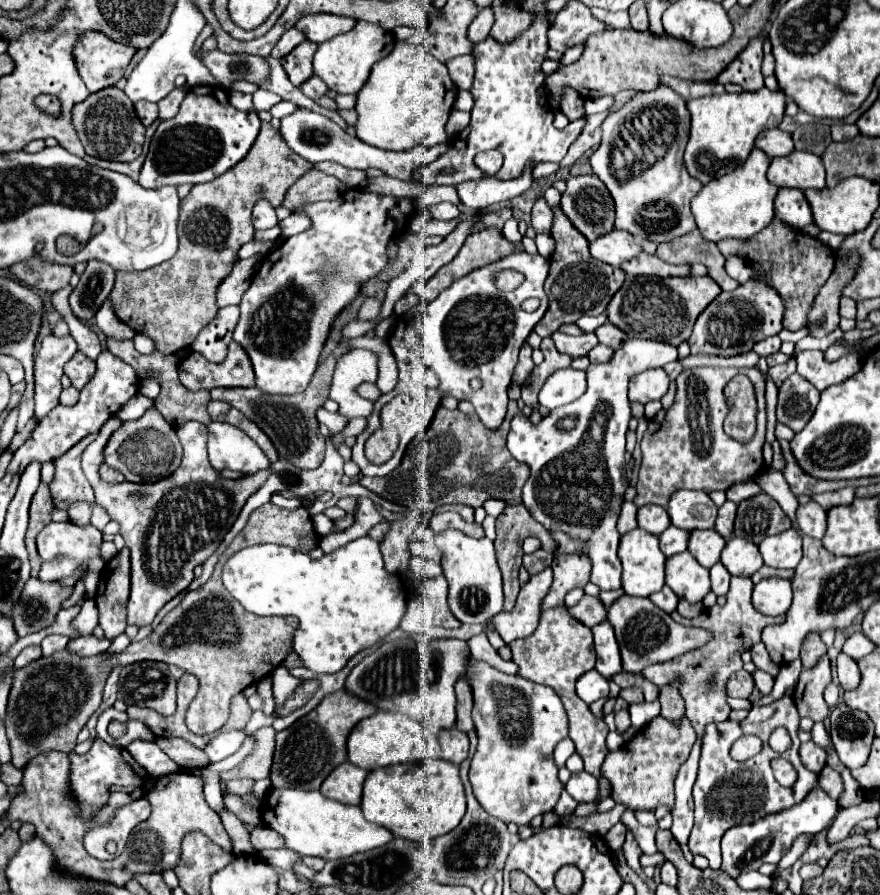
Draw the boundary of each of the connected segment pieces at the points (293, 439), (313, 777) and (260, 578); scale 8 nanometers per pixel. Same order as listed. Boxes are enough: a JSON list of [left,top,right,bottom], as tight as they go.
[[210,346,346,470],[270,690,378,790],[222,536,408,674]]

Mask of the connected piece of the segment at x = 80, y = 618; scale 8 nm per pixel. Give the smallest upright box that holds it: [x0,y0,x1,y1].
[72,600,98,636]

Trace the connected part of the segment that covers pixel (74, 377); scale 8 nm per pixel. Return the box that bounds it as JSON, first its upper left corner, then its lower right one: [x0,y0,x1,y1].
[66,352,96,390]

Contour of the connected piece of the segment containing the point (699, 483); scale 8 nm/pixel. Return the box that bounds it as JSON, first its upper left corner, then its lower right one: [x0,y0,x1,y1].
[634,368,766,506]

